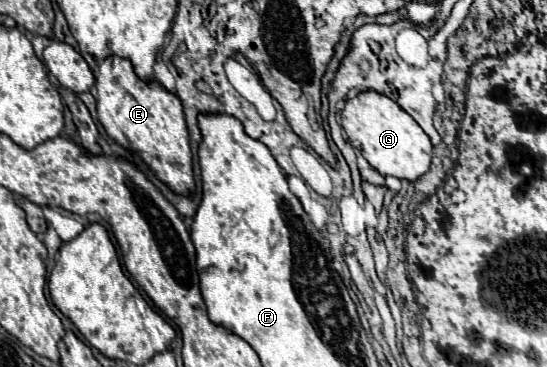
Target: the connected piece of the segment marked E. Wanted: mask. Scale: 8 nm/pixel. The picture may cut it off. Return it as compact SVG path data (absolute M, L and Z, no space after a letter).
M118 55L102 59L96 73L98 89L98 121L106 133L122 147L136 151L148 167L176 193L194 191L192 153L188 129L178 95L168 91L158 81L138 79L132 63Z

